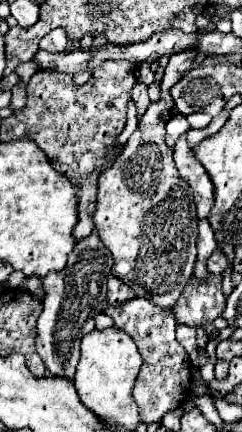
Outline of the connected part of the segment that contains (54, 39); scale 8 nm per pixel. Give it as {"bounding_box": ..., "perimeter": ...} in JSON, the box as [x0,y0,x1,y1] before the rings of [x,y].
{"bounding_box":[39,28,67,52],"perimeter":[[[55,28],[55,30],[51,30],[43,40],[41,40],[41,44],[39,44],[39,48],[41,50],[47,50],[47,52],[63,52],[65,48],[67,48],[67,34],[65,34],[65,30],[61,30],[61,28]]]}

